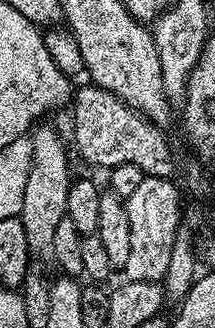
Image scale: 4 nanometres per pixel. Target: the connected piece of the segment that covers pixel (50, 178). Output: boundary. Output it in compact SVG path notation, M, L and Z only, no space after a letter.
M36 126L29 138L33 145L29 181L25 181L25 201L21 201L18 219L25 225L25 241L29 245L32 260L50 260L53 256L53 236L57 225L67 218L65 200L69 197L69 185L73 181L71 167L67 164L67 147L63 139L51 127Z

